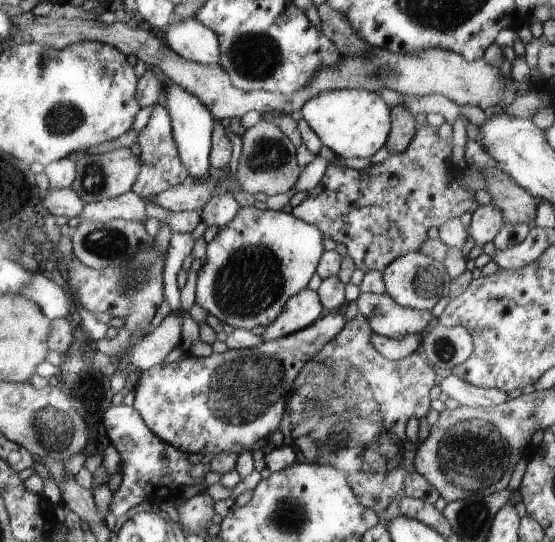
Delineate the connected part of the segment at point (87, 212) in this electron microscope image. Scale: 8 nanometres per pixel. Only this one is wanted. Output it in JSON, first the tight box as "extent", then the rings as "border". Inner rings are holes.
{"extent":[80,190,148,222],"border":[[[130,190],[123,195],[95,203],[85,203],[80,214],[82,220],[106,222],[112,219],[142,221],[148,216],[145,211],[146,200]]]}

